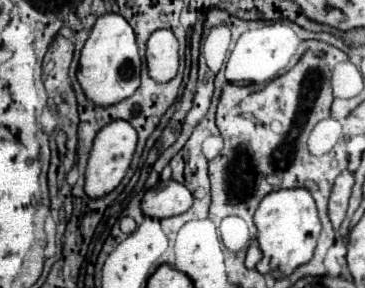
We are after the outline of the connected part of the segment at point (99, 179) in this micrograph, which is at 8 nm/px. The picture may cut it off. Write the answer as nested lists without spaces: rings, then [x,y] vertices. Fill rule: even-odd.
[[[121,119],[111,121],[109,125],[105,125],[97,133],[97,137],[93,141],[91,155],[89,155],[87,171],[85,171],[85,193],[91,199],[105,197],[107,193],[111,193],[121,183],[121,179],[125,177],[125,173],[129,169],[131,157],[135,153],[135,145],[137,145],[137,133],[135,133],[135,129],[131,127],[131,123],[121,121]]]

